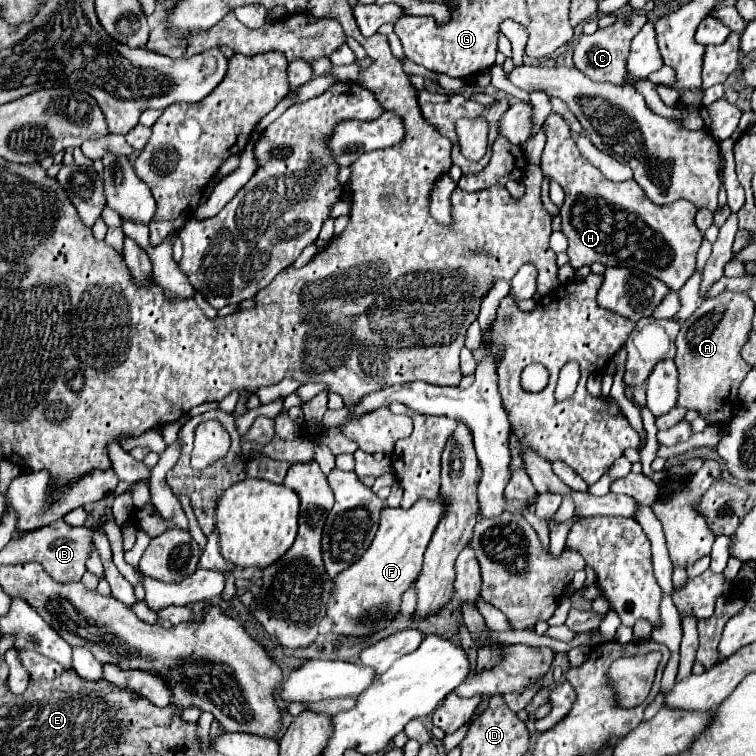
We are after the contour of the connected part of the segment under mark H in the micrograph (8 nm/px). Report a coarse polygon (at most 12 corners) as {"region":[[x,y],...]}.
{"region":[[545,118],[541,170],[561,184],[573,268],[637,268],[679,290],[695,204],[653,204],[587,162]]}

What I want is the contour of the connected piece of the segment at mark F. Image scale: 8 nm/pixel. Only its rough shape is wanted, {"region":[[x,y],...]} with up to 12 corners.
{"region":[[443,496],[383,508],[369,550],[335,580],[333,634],[399,616]]}

